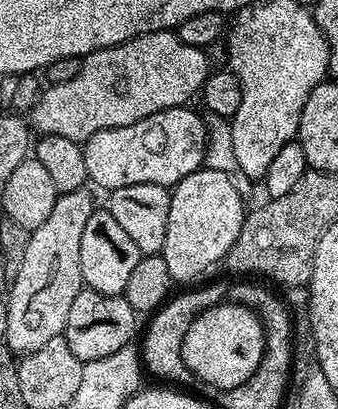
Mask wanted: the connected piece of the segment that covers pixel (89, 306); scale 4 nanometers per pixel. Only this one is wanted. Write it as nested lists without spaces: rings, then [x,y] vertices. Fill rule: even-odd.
[[[82,288],[71,304],[71,313],[67,315],[63,336],[71,352],[75,352],[75,356],[84,364],[91,360],[103,360],[103,356],[111,356],[111,352],[119,352],[119,348],[130,345],[134,341],[133,333],[137,330],[137,321],[137,311],[131,308],[131,304],[127,304],[122,295]]]

